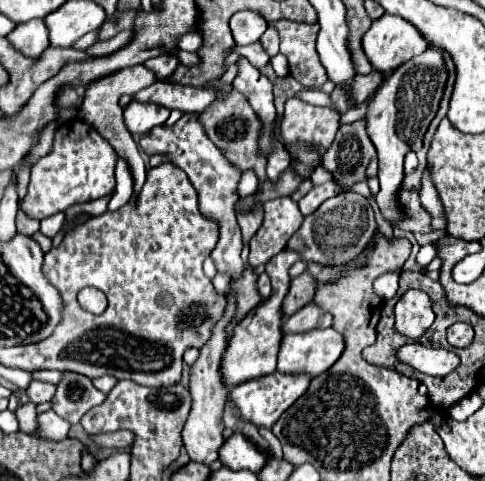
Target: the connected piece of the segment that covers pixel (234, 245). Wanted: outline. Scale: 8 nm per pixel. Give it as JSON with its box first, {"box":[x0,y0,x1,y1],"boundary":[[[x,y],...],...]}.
{"box":[139,114,245,280],"boundary":[[[183,114],[181,120],[177,120],[173,126],[157,126],[153,128],[149,134],[145,134],[139,142],[139,146],[145,150],[145,154],[165,154],[171,158],[171,162],[175,166],[179,166],[191,180],[191,184],[195,186],[197,194],[199,194],[199,210],[205,218],[215,220],[219,224],[219,242],[215,246],[215,250],[211,252],[211,258],[217,264],[219,272],[231,272],[233,280],[239,278],[245,262],[241,260],[241,248],[243,248],[243,240],[241,240],[241,228],[237,224],[235,218],[235,202],[237,202],[237,184],[241,178],[241,172],[237,168],[233,168],[227,158],[217,150],[217,146],[207,138],[201,122],[199,122],[199,114]]]}

